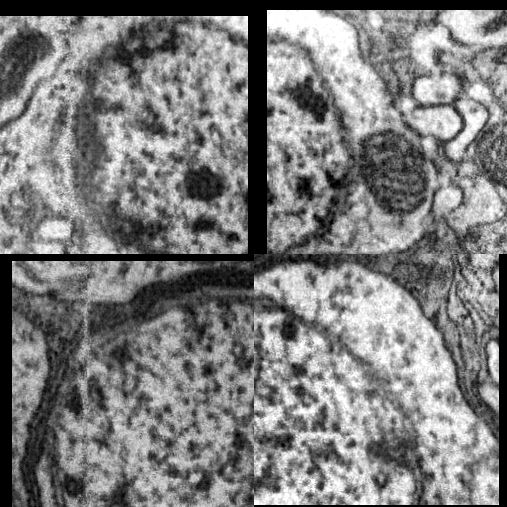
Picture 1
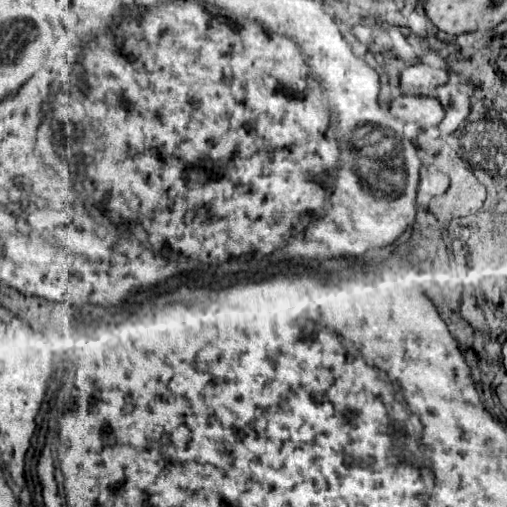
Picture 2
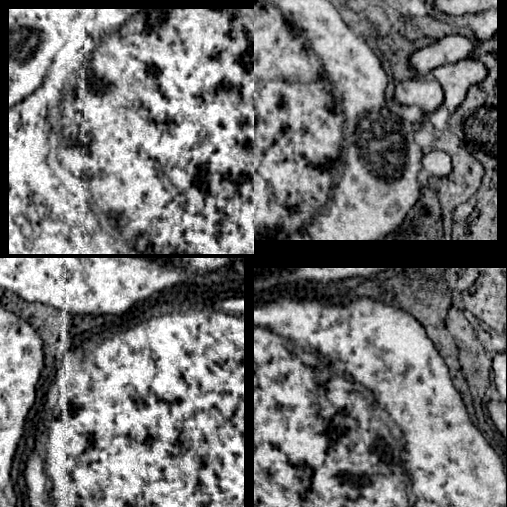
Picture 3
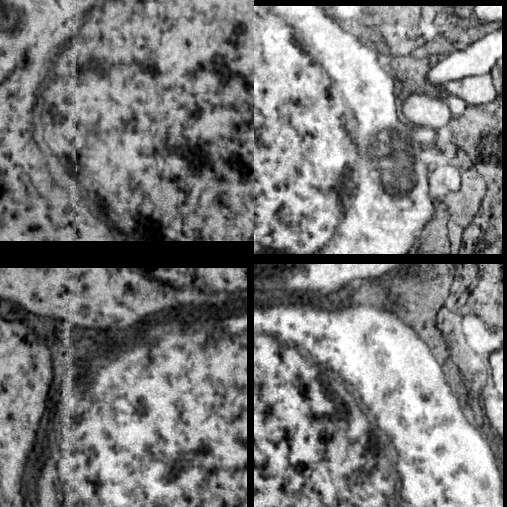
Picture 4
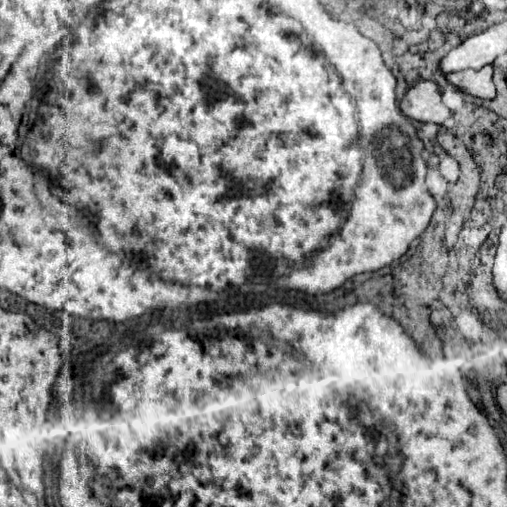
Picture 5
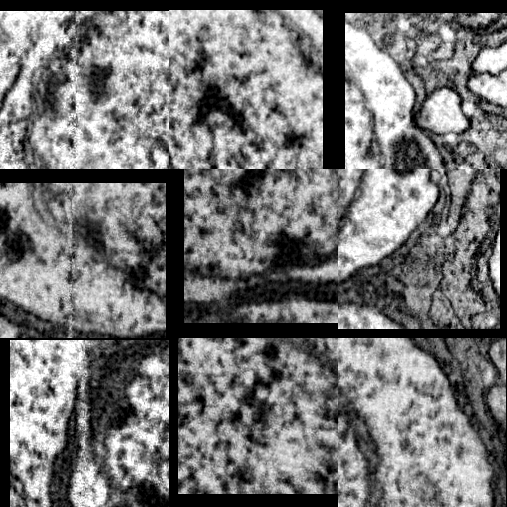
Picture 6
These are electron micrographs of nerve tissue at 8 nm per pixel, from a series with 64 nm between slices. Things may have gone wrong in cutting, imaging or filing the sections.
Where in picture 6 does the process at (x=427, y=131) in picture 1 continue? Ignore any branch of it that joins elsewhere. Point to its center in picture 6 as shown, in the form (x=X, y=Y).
(x=441, y=114)

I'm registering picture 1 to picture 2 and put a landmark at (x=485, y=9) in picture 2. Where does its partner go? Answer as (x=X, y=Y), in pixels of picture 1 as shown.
(x=506, y=18)

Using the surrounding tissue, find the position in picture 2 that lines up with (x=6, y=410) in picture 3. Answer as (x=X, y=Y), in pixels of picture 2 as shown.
(x=24, y=405)

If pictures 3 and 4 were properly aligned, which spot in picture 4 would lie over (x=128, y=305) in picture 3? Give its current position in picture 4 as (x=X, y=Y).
(x=131, y=315)

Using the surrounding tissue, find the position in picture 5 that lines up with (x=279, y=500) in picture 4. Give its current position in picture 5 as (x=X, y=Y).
(x=291, y=488)

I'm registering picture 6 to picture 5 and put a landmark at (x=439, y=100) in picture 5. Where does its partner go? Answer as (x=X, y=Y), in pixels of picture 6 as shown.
(x=453, y=111)

